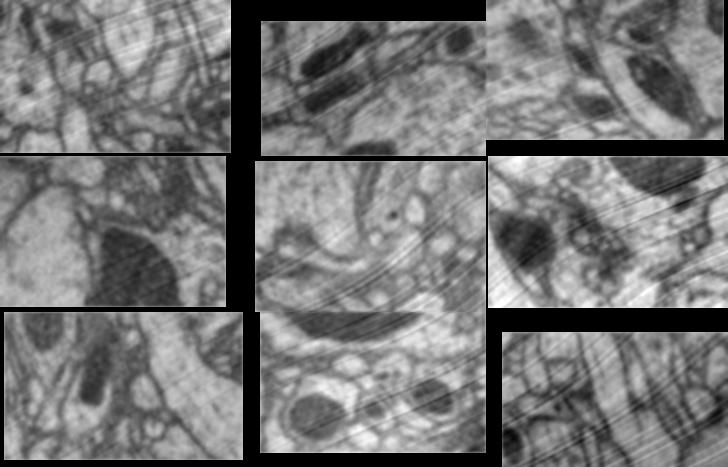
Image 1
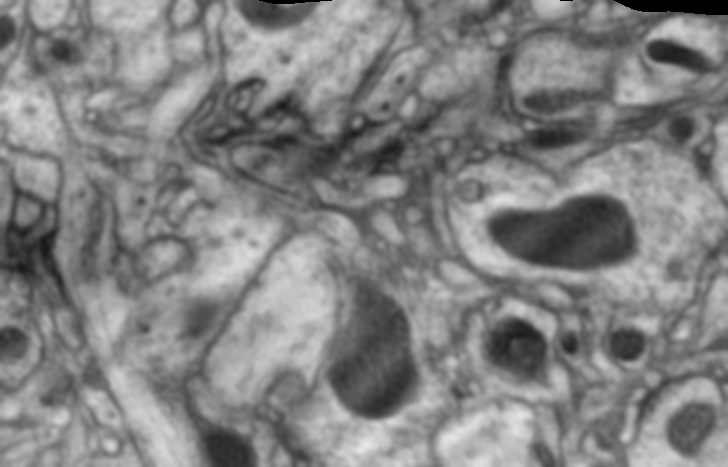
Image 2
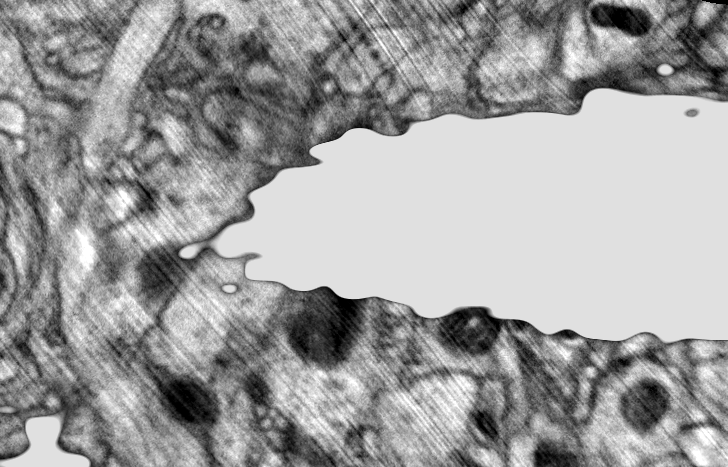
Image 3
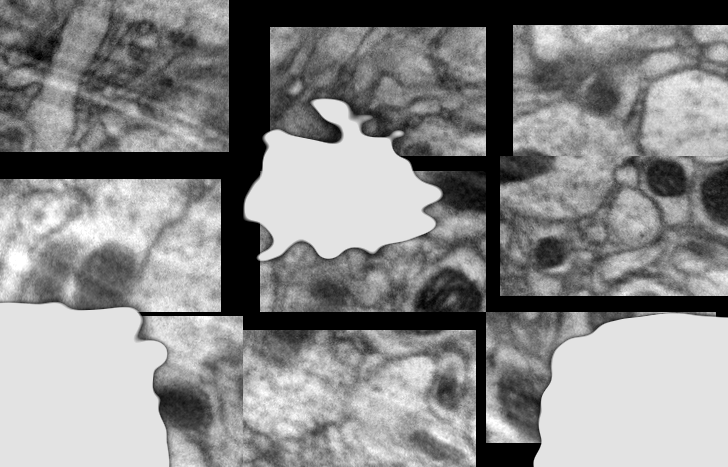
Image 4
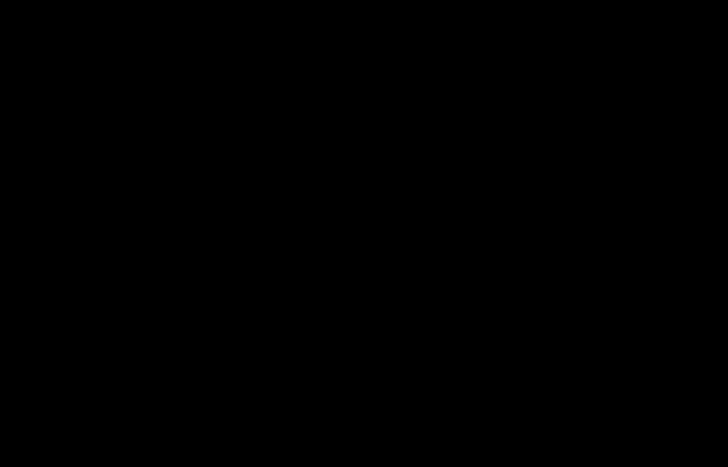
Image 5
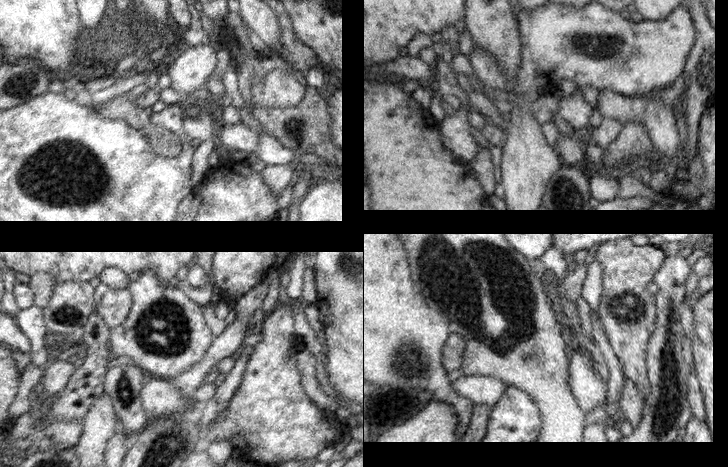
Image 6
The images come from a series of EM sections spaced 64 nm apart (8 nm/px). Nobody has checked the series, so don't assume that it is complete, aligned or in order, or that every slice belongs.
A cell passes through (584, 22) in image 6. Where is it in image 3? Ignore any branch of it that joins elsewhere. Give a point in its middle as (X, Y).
(44, 6)

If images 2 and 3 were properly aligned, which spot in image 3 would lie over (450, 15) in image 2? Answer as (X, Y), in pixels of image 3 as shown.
(430, 4)

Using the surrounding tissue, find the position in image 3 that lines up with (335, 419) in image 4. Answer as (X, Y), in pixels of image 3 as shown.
(371, 424)

